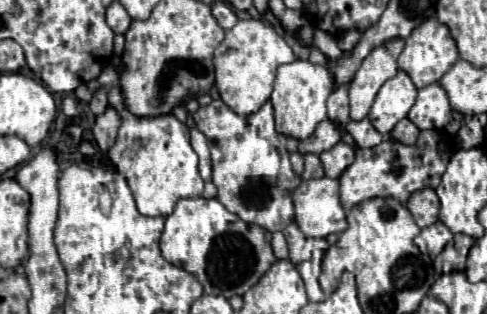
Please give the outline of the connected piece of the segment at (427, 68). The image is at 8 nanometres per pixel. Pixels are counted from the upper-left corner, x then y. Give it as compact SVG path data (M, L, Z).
M438 19L422 21L406 39L406 47L398 57L398 67L406 71L418 89L440 81L440 77L458 61L458 47L450 35L450 29Z

